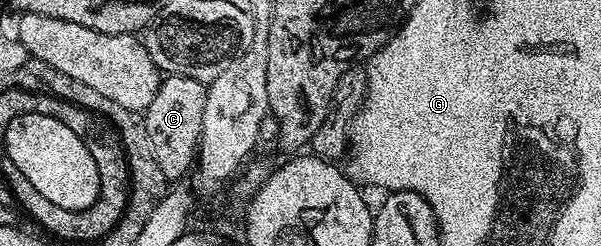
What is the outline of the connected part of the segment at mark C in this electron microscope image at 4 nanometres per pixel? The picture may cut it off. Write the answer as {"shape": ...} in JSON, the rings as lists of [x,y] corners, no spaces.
{"shape":[[[183,74],[163,77],[156,96],[152,96],[152,104],[148,104],[144,112],[148,140],[152,140],[156,164],[160,164],[160,172],[164,172],[168,180],[184,177],[189,170],[191,173],[195,165],[204,124],[206,88],[207,83]]]}

